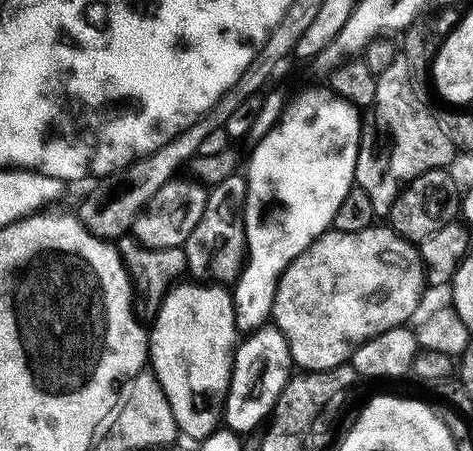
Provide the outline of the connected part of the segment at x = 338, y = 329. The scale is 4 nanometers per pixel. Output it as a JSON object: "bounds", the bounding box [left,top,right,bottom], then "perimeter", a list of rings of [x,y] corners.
{"bounds":[272,223,424,371],"perimeter":[[[382,223],[369,225],[364,231],[336,231],[331,228],[329,231],[321,233],[320,236],[310,244],[302,254],[290,264],[282,273],[282,278],[278,281],[276,295],[274,296],[274,312],[272,314],[272,324],[274,328],[280,330],[290,348],[291,362],[299,370],[313,371],[316,369],[331,369],[337,365],[347,364],[353,358],[354,353],[364,342],[380,335],[384,331],[394,329],[398,325],[406,325],[409,317],[418,309],[418,304],[422,301],[422,289],[424,290],[424,274],[422,271],[422,257],[418,254],[418,246],[413,241],[405,241],[401,235]]]}

